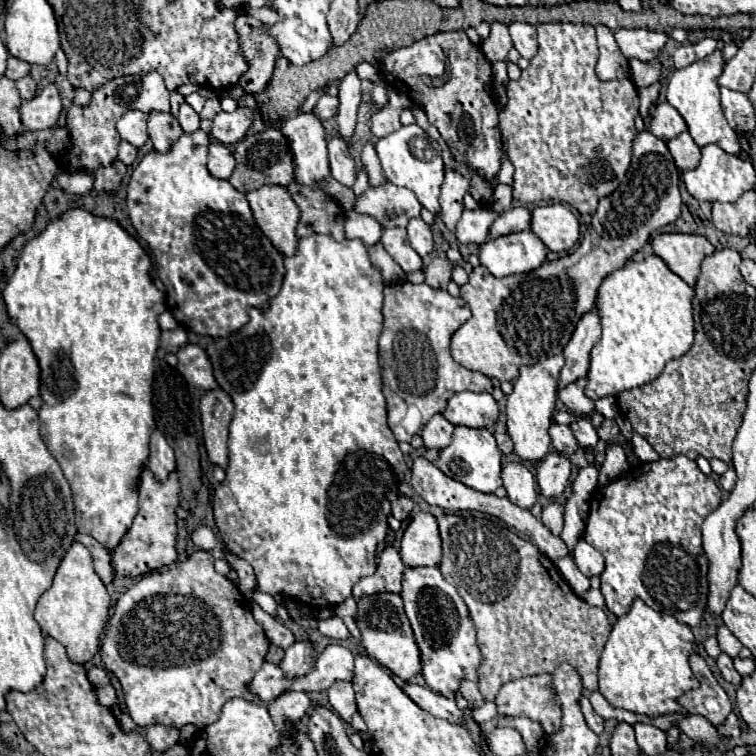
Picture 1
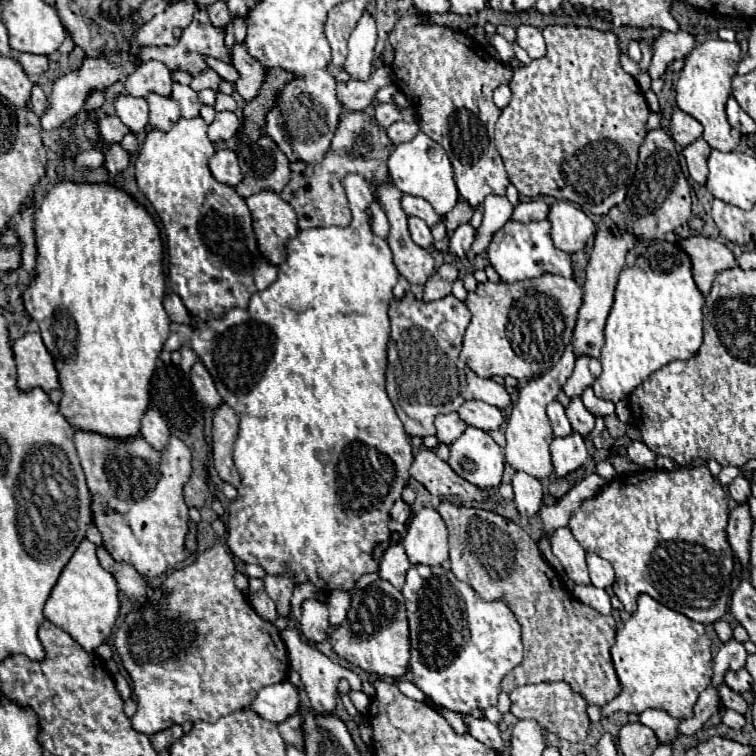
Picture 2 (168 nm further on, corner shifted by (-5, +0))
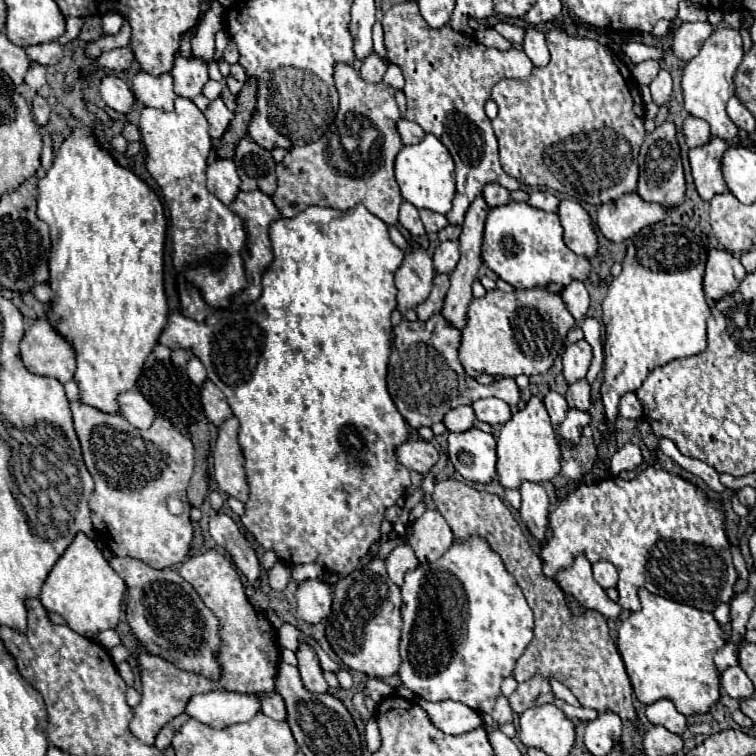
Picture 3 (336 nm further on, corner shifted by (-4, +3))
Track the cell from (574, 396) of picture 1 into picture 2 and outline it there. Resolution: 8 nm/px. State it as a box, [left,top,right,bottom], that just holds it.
[563,355,601,397]

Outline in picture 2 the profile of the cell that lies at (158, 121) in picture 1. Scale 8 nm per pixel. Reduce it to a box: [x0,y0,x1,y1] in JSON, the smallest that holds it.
[145,93,181,131]

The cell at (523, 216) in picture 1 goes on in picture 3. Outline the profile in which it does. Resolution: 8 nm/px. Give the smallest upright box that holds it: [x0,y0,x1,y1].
[528,190,560,212]

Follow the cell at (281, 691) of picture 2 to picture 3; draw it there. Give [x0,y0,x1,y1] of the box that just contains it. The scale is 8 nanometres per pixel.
[186,690,268,728]

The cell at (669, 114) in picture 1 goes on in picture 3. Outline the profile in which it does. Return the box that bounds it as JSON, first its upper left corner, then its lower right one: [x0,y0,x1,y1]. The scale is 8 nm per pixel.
[682,116,712,148]

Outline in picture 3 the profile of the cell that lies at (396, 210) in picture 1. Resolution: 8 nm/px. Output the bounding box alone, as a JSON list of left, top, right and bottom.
[420,208,448,232]

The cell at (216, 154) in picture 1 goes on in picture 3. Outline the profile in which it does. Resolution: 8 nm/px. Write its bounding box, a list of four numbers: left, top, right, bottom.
[206,158,240,204]

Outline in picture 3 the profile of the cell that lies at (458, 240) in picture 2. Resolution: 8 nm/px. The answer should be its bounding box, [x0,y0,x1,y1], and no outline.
[434,240,460,274]

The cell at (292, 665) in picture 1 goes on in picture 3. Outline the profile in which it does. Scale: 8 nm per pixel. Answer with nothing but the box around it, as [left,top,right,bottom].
[296,580,332,624]

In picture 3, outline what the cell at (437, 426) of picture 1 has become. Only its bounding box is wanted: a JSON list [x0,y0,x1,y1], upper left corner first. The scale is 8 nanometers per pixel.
[444,406,474,432]

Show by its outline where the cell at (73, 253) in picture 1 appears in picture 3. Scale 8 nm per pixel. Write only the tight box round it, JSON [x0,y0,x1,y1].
[38,130,168,414]

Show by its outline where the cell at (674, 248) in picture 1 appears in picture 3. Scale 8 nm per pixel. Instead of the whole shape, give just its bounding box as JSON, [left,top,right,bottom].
[704,248,746,300]

